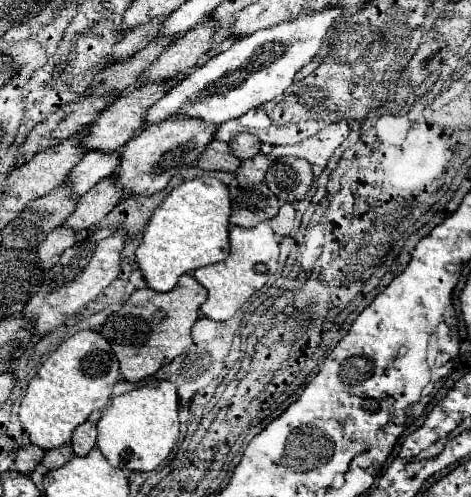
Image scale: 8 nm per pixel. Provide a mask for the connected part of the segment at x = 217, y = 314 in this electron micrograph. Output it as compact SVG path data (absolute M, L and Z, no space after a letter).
M261 222L255 228L231 226L229 242L231 242L231 250L229 250L227 260L219 262L219 264L197 268L193 272L195 280L199 284L203 284L209 292L201 310L211 320L229 320L277 272L279 242L277 242L277 236L273 234L273 230L267 222Z

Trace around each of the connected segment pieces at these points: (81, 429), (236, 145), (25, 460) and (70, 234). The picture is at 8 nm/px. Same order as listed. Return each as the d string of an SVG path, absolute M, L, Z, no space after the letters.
M83 422L81 426L75 428L73 438L71 438L71 448L77 456L85 456L95 448L95 440L97 440L97 430L95 424L91 422Z
M241 132L237 134L231 142L229 142L233 154L239 158L239 160L247 160L247 158L253 158L257 152L259 152L259 138L253 136L253 134L247 134L247 132Z
M33 444L21 448L15 458L15 470L21 474L31 474L35 470L35 466L43 460L43 454L45 454L45 450L41 450L39 446L33 446Z
M65 226L53 230L39 246L37 246L37 266L49 270L61 258L61 254L75 244L75 232Z

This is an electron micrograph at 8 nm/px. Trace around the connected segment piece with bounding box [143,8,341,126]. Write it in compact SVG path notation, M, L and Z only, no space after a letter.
M325 8L323 12L303 12L297 20L293 22L281 22L275 28L267 28L267 30L257 30L251 36L245 36L237 42L233 42L233 46L221 54L217 54L215 58L211 58L207 64L203 66L195 66L191 70L191 74L183 76L161 100L157 100L145 116L145 124L157 124L163 122L165 118L201 118L205 122L209 122L211 126L219 126L231 118L239 118L245 112L249 112L251 108L261 106L263 102L269 102L273 98L277 98L279 94L283 94L291 82L293 76L319 52L319 46L329 30L329 26L333 24L333 20L341 14L339 8Z

